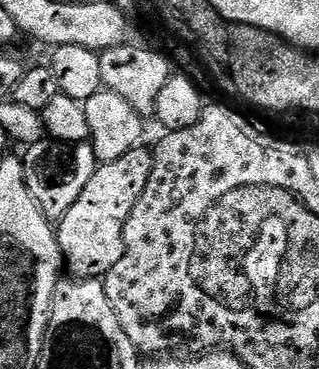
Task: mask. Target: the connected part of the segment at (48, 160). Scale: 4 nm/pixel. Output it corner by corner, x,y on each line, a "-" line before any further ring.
44,138
28,145
23,152
27,190
31,190
35,202
50,222
59,222
63,214
75,206
79,194
83,194
83,186
91,182
91,174
95,174
99,163
93,145
89,142
76,145
72,149
73,156
64,156
60,151
64,152
52,139

